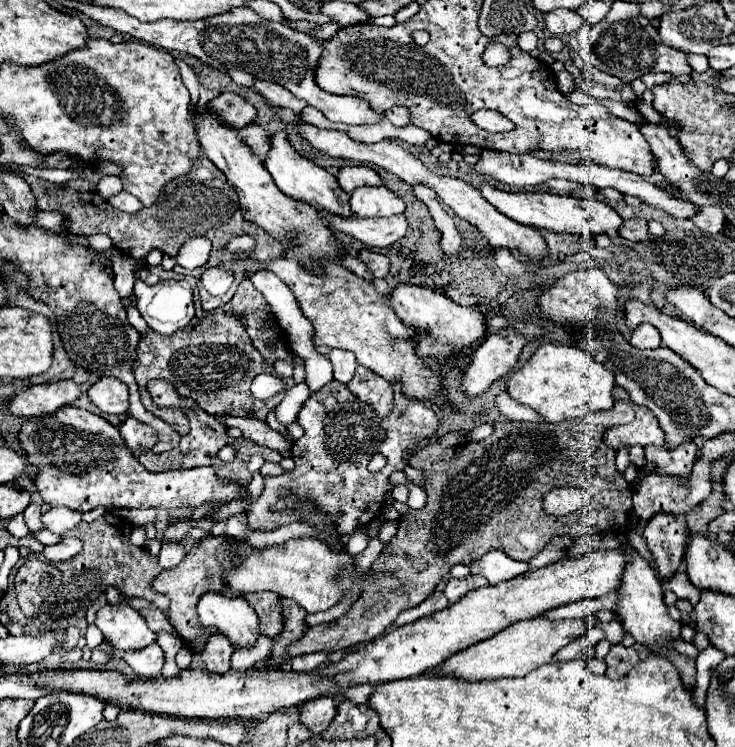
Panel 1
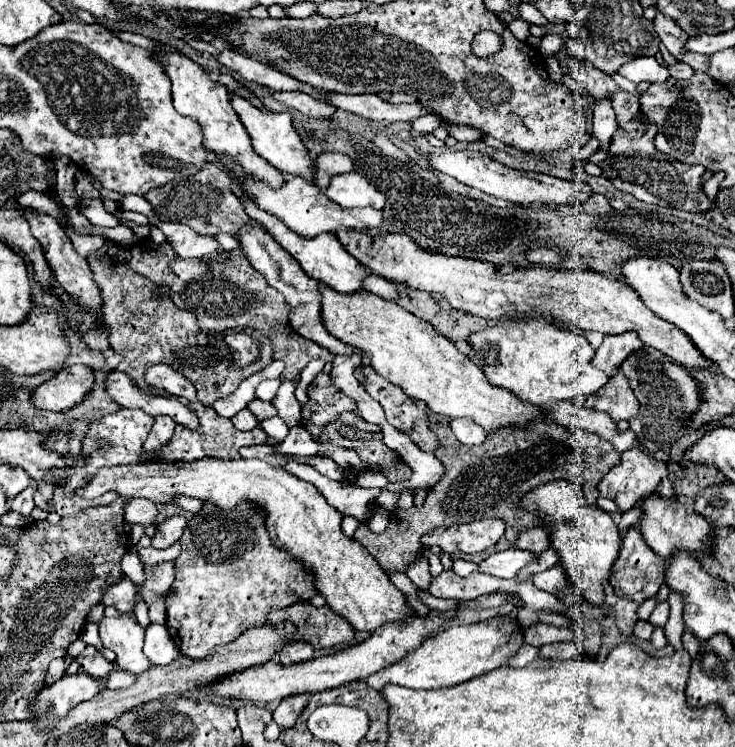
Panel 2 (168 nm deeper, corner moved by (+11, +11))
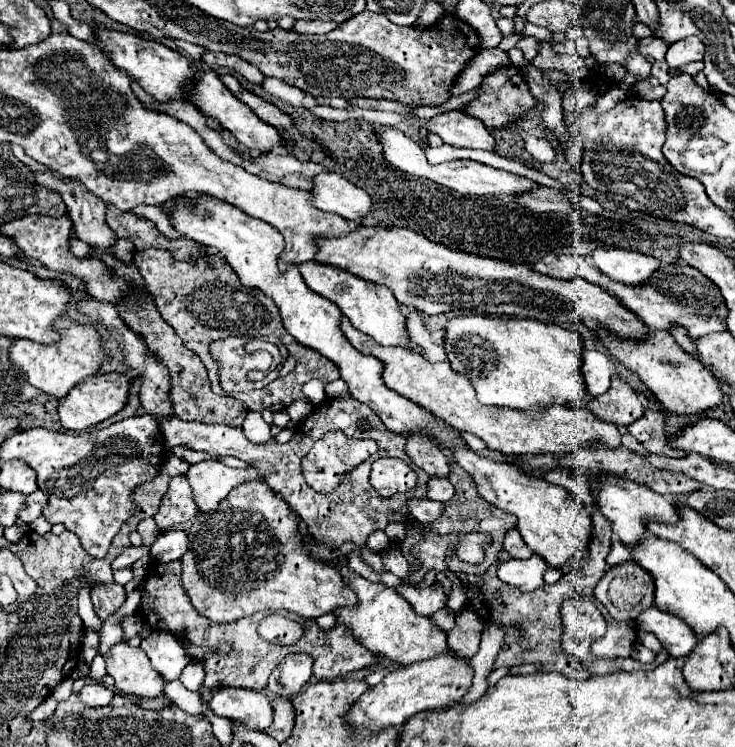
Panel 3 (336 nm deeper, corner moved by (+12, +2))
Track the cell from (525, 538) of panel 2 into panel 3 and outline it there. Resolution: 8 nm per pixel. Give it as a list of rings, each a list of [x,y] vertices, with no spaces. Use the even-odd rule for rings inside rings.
[[[516,528],[508,530],[506,540],[504,540],[504,550],[506,550],[512,558],[520,558],[520,560],[530,558],[530,556],[534,554],[534,552],[526,546],[526,542],[522,540],[522,536],[520,536],[520,532],[518,532]]]

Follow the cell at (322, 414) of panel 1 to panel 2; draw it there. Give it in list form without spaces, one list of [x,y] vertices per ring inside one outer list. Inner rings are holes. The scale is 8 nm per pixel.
[[[319,373],[313,383],[315,387],[309,389],[309,401],[301,407],[301,415],[303,415],[301,425],[313,437],[319,437],[327,421],[335,421],[339,413],[345,413],[345,411],[357,413],[357,407],[353,399],[349,399],[347,395],[343,395],[331,385],[331,379],[327,373]]]

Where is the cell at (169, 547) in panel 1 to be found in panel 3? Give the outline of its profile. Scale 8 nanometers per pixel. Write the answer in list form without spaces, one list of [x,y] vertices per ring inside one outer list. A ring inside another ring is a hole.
[[[166,530],[160,532],[150,548],[150,558],[156,562],[172,562],[180,560],[184,550],[188,548],[186,532],[182,530]]]

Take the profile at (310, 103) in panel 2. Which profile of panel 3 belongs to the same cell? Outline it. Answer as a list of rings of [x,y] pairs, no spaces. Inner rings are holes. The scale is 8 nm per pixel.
[[[266,78],[264,84],[262,84],[262,88],[264,88],[270,96],[274,96],[274,98],[278,98],[278,100],[294,106],[294,108],[304,108],[304,102],[302,102],[302,100],[304,100],[306,94],[300,92],[300,90],[296,90],[296,88],[292,88],[292,86],[282,84],[282,82],[276,80],[276,78]]]

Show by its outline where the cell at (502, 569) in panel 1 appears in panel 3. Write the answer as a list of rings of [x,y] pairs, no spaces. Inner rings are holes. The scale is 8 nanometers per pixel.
[[[532,556],[528,560],[506,560],[498,566],[498,578],[522,592],[532,592],[544,584],[542,574],[546,572],[548,564],[540,556]]]

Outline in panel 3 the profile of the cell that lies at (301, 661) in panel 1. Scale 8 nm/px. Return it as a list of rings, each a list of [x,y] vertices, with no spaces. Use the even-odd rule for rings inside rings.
[[[288,654],[270,674],[268,688],[274,694],[292,698],[312,676],[312,658],[308,654]]]

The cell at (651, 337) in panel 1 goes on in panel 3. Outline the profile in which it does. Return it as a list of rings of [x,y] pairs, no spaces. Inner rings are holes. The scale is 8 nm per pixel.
[[[594,350],[594,352],[584,354],[582,370],[584,370],[586,386],[592,396],[600,396],[610,388],[612,376],[618,374],[616,368],[618,368],[618,362],[602,350]]]

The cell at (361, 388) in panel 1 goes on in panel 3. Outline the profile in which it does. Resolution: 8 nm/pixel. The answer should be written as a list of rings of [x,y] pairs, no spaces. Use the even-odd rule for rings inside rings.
[[[412,432],[406,436],[406,454],[410,460],[426,470],[430,476],[448,476],[448,460],[442,454],[442,448],[422,432]]]

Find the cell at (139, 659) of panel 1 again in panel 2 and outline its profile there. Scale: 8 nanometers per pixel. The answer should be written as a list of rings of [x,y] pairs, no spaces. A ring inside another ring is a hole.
[[[151,625],[147,629],[143,651],[153,665],[169,665],[173,659],[181,655],[177,645],[173,645],[173,639],[169,637],[165,625]]]

